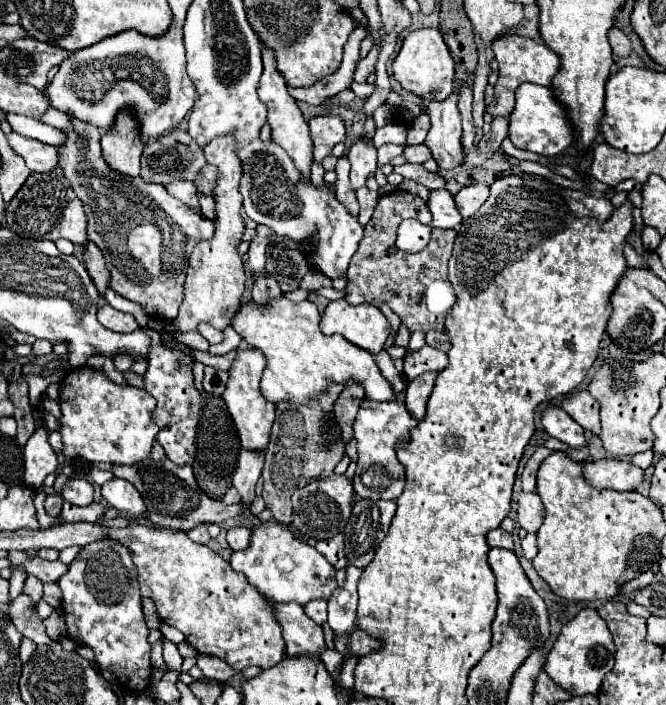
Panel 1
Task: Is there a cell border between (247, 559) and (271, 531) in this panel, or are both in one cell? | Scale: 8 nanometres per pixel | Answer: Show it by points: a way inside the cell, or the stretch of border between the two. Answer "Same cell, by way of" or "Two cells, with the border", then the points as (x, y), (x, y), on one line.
Same cell, by way of (262, 531)

